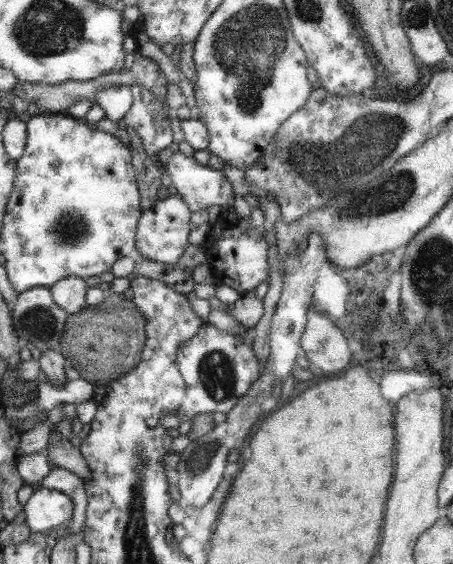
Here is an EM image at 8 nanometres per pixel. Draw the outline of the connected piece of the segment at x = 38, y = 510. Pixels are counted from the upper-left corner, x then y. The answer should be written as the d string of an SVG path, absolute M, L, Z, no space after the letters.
M34 487L22 511L25 514L24 524L30 532L53 531L71 520L73 508L72 498L68 494Z

